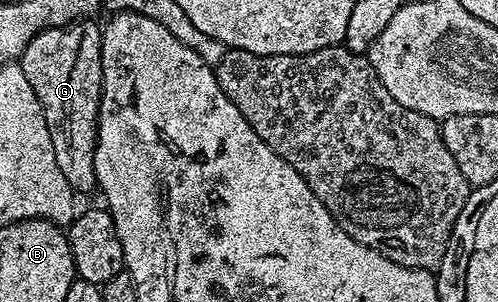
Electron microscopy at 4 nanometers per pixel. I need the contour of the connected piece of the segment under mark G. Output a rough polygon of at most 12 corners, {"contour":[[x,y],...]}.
{"contour":[[101,24],[48,27],[18,60],[58,169],[97,186]]}

